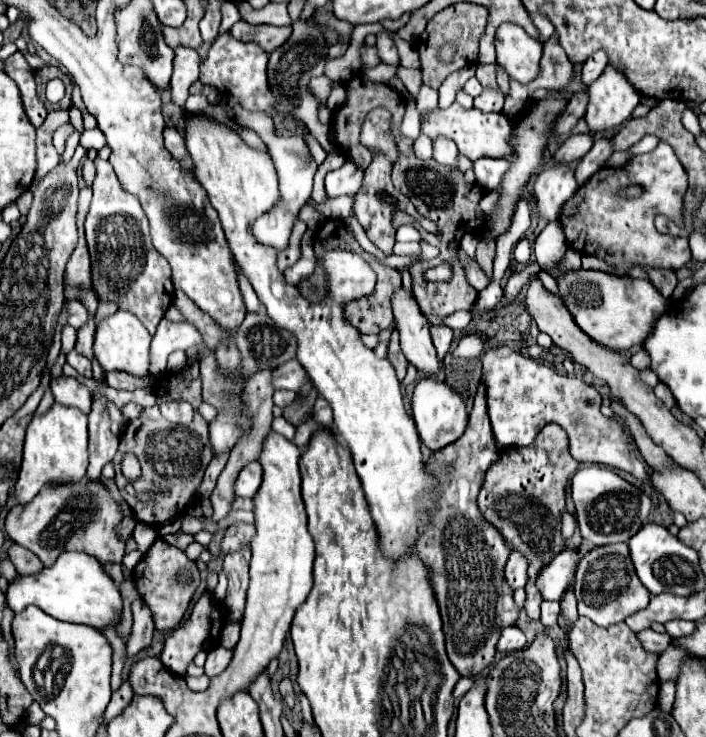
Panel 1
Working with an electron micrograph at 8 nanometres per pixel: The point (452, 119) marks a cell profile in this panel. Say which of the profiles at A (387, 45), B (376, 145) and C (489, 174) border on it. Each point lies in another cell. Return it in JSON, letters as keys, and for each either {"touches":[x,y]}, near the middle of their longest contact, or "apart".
{"A":"apart","B":"apart","C":{"touches":[491,157]}}

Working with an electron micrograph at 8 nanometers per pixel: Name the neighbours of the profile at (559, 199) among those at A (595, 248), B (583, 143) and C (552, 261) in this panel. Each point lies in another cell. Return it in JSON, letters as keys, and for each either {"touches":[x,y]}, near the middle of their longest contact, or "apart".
{"A":{"touches":[565,203]},"B":{"touches":[563,163]},"C":{"touches":[545,225]}}

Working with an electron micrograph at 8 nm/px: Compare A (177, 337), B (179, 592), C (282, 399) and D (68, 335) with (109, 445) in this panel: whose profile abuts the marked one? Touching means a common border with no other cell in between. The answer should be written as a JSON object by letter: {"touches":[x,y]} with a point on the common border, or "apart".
{"A":"apart","B":"apart","C":"apart","D":"apart"}

